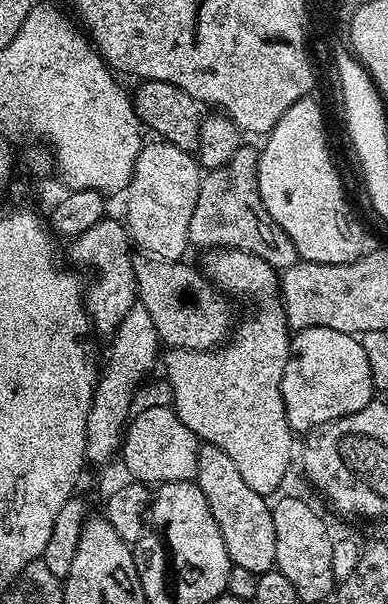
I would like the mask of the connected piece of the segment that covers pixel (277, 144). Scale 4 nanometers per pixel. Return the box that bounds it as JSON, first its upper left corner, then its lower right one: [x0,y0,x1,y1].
[257,98,362,264]

